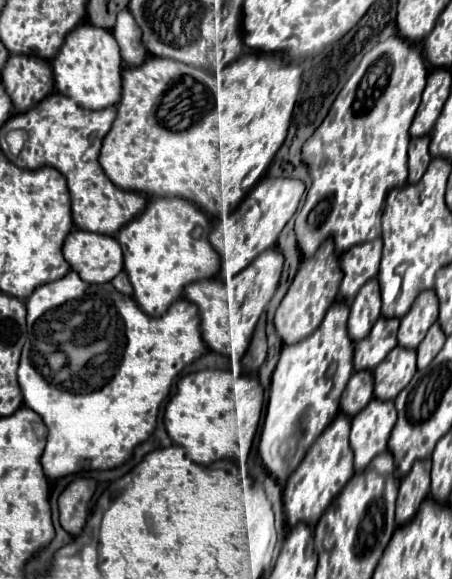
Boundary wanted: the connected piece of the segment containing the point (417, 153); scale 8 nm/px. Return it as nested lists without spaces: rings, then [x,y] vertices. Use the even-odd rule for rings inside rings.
[[[414,137],[410,139],[408,147],[408,183],[418,183],[420,177],[424,175],[428,163],[430,163],[430,153],[428,153],[428,143],[430,137]]]

